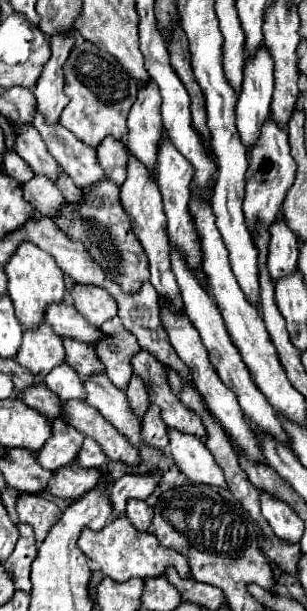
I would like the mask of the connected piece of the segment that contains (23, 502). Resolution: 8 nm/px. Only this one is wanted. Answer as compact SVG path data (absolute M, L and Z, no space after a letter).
M18 493L16 511L18 511L20 523L32 525L32 529L36 533L36 541L44 541L50 527L62 515L62 511L58 509L56 503L40 497L40 495L32 495L32 493Z

